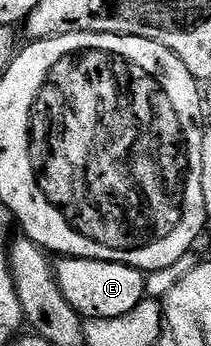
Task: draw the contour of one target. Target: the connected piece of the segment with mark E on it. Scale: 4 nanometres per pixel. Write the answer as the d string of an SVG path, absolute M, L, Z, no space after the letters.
M64 256L54 261L55 280L61 286L61 294L77 310L79 315L87 320L100 320L101 318L121 318L121 314L129 314L145 298L147 282L144 273L136 268L130 268L117 262L105 262L104 260L86 260L76 256Z

